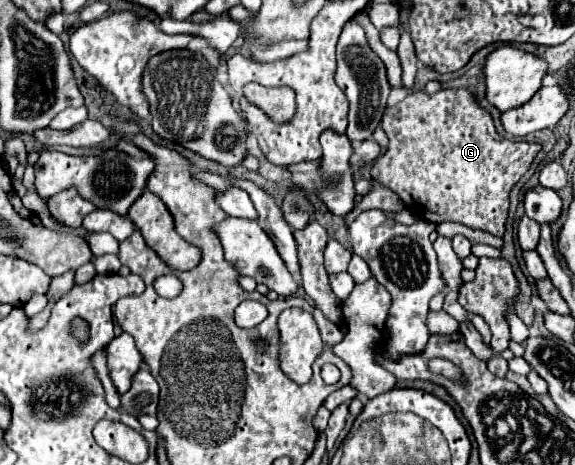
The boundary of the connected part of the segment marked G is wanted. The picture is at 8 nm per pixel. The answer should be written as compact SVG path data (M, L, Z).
M448 88L432 96L426 92L410 92L400 104L386 108L380 126L388 134L390 144L388 150L374 162L370 174L382 186L396 192L410 212L434 224L460 222L472 230L504 236L510 190L532 166L542 148L540 144L502 138L496 132L492 116L478 104L476 96L468 88Z

